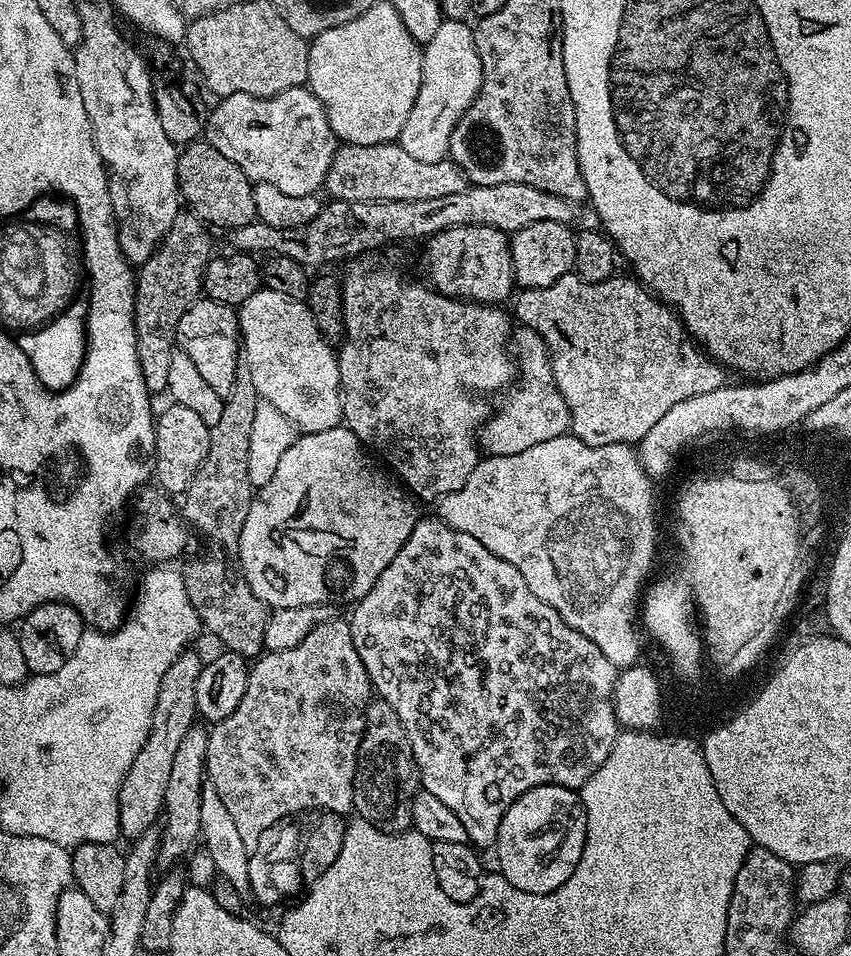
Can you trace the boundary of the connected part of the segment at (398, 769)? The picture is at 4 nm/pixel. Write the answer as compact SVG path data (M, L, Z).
M373 698L364 711L364 733L356 759L352 787L352 806L359 819L370 822L378 830L399 834L412 828L408 805L418 791L418 769L408 744L406 726L398 718L398 710L390 702Z

